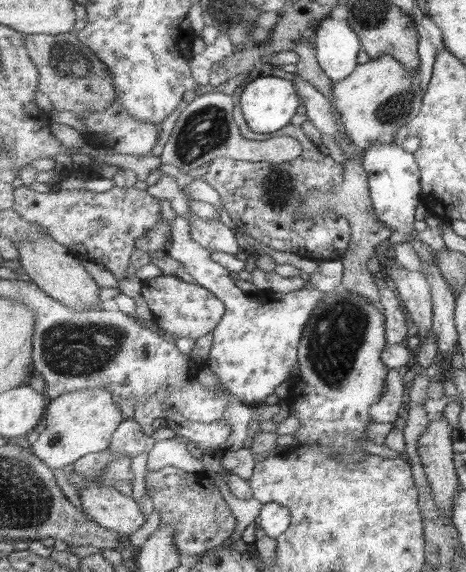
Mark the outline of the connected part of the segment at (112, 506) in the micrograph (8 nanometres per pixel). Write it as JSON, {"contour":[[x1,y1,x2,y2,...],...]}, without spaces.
{"contour":[[92,483,90,487,78,492,84,513,101,527,116,531,127,537,140,531,146,523,146,514,132,496,115,487,104,487]]}

